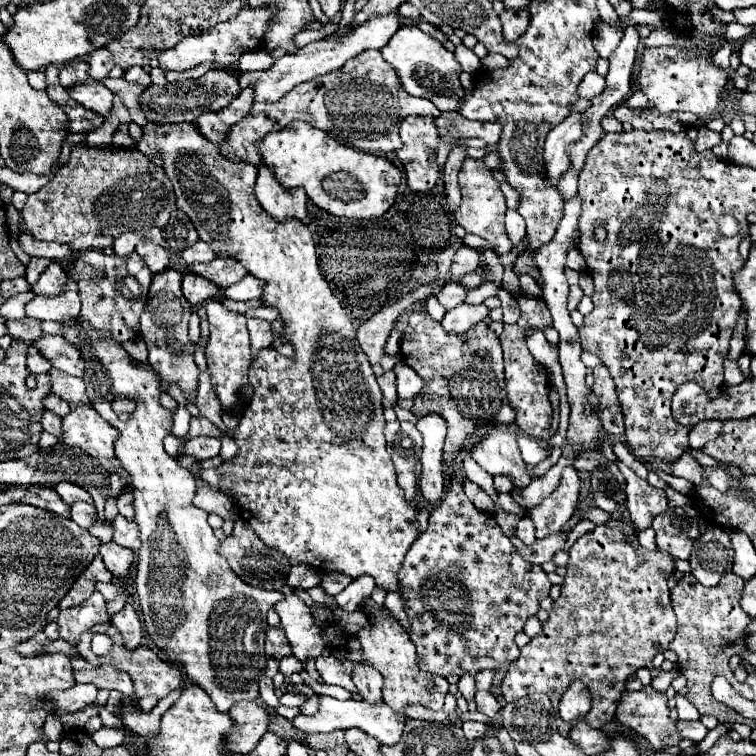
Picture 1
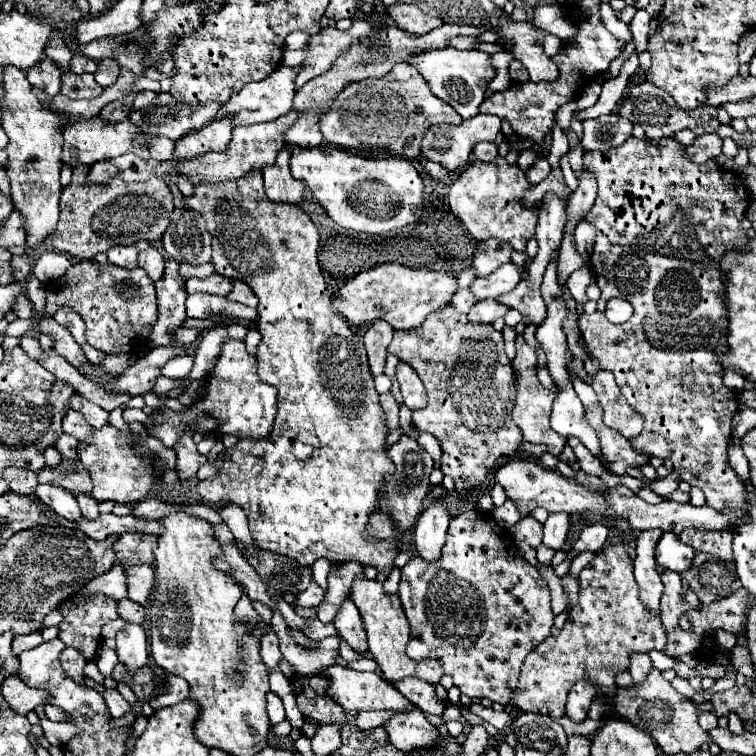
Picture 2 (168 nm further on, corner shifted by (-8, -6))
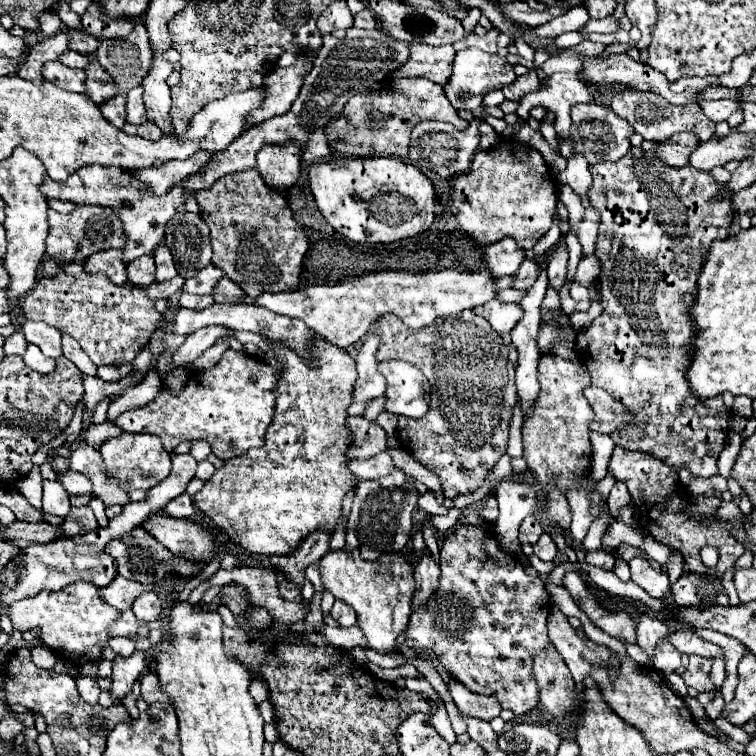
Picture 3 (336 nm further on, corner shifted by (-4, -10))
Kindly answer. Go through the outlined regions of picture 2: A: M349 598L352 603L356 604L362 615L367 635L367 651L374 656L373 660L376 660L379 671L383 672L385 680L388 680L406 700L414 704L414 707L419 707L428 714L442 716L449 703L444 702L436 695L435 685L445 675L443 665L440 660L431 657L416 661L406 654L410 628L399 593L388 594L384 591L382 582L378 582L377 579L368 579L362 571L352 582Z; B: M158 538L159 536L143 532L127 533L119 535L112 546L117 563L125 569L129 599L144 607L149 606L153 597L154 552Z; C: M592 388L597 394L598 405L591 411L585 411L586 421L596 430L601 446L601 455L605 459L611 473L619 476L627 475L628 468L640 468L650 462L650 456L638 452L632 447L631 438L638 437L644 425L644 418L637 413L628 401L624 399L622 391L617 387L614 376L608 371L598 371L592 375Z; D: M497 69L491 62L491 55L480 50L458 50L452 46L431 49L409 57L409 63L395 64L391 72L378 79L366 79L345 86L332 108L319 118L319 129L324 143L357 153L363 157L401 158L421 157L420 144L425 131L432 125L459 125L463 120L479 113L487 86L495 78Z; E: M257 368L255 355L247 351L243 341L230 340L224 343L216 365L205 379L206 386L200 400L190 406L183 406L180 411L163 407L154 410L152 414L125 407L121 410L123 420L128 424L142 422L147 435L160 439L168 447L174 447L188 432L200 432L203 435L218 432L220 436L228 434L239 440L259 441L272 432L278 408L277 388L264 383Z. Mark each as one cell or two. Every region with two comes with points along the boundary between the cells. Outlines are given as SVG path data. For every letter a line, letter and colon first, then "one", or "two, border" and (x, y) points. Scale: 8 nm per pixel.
A: two, border (392, 684), (403, 677), (414, 676), (426, 679), (434, 685)
B: two, border (123, 565), (137, 566), (144, 564), (152, 567)
C: two, border (599, 404), (601, 419), (609, 427), (630, 439)
D: two, border (409, 63), (423, 75), (431, 91), (449, 103), (463, 119)
E: one

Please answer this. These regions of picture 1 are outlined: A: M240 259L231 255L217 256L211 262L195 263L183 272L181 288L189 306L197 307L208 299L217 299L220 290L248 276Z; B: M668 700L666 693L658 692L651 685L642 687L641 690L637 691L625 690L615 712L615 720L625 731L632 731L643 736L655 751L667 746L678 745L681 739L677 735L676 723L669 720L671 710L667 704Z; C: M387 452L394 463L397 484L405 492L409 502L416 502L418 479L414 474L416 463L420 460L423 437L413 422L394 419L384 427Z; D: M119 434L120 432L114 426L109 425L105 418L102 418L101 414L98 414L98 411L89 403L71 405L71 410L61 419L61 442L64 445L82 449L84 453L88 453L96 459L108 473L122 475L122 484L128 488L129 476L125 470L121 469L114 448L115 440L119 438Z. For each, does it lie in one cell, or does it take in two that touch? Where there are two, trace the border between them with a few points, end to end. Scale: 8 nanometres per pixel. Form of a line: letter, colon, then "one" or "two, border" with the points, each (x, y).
A: two, border (187, 269), (199, 273), (212, 281), (220, 289)
B: one
C: one
D: one

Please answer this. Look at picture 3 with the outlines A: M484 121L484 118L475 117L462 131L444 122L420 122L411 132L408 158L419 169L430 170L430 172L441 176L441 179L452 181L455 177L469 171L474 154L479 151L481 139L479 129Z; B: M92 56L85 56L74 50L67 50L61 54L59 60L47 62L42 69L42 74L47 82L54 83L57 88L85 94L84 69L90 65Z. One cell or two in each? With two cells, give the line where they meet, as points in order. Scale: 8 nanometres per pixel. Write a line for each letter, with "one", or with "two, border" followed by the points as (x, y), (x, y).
A: one
B: two, border (58, 61), (69, 67), (83, 70)

